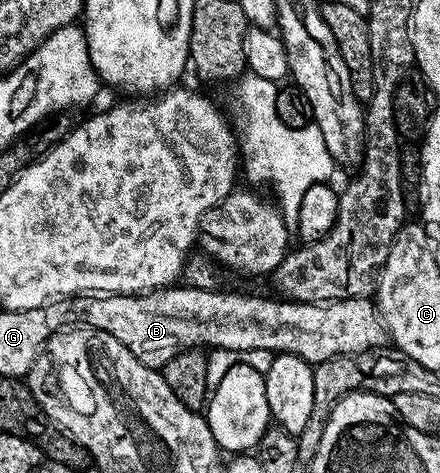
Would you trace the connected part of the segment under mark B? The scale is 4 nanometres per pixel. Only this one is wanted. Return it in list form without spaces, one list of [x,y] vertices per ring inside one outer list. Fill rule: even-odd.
[[[170,286],[144,294],[81,294],[76,297],[75,307],[78,321],[111,334],[116,340],[123,342],[123,346],[127,346],[127,350],[131,350],[131,354],[135,354],[139,362],[158,370],[180,352],[197,350],[202,346],[209,350],[222,348],[239,352],[267,350],[274,354],[298,356],[315,366],[327,358],[354,356],[360,352],[380,349],[384,345],[381,343],[386,343],[387,340],[385,325],[377,315],[376,303],[363,296],[332,300],[329,304],[306,304],[292,298],[268,300],[265,296],[244,296],[241,292],[225,291],[208,292]]]

